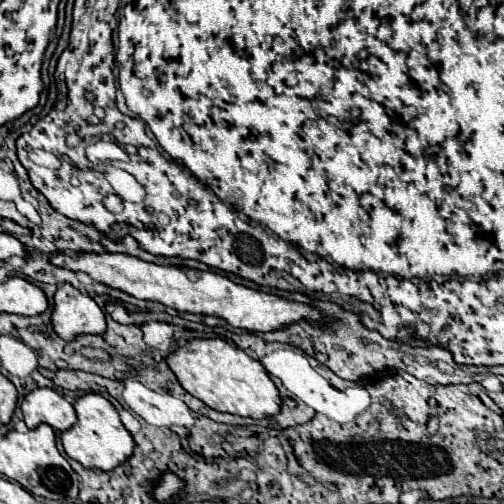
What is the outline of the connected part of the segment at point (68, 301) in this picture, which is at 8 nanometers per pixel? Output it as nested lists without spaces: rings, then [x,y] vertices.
[[[61,284],[53,300],[51,324],[63,340],[75,340],[81,334],[105,332],[105,314],[91,296],[81,294],[71,284]]]

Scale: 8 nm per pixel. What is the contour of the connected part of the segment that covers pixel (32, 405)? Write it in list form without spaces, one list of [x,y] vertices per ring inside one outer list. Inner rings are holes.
[[[37,388],[29,392],[21,402],[23,420],[29,428],[37,428],[39,424],[49,424],[55,430],[69,430],[77,416],[73,406],[51,388]]]

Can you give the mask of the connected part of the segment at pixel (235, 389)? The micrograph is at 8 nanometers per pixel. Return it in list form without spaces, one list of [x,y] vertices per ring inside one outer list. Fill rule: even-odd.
[[[221,338],[189,340],[185,346],[179,346],[169,354],[167,364],[181,386],[195,398],[203,400],[209,408],[249,418],[269,418],[281,410],[279,390],[263,364]]]

